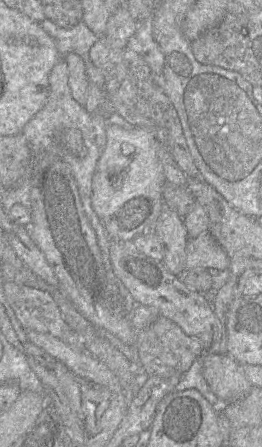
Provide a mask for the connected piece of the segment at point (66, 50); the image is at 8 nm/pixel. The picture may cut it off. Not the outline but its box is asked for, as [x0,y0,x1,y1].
[41,18,99,62]

